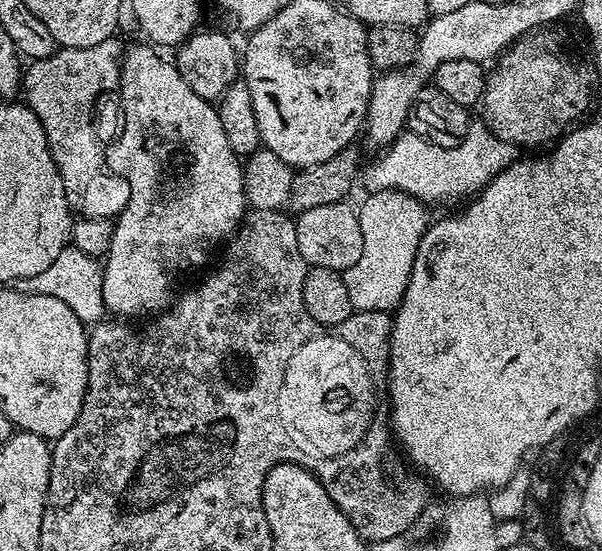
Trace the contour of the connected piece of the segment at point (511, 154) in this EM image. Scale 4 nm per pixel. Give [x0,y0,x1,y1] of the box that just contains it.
[371,117,519,205]

